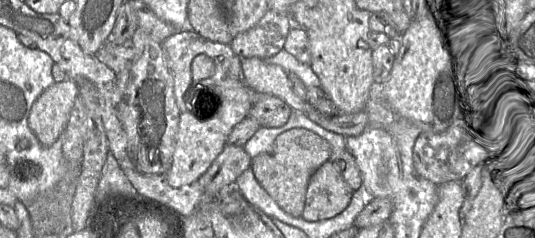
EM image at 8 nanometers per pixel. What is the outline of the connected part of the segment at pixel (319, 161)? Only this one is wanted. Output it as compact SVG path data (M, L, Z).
M292 128L276 137L269 152L252 158L250 167L258 183L283 211L301 217L309 180L330 155L331 146L325 139L305 128Z

